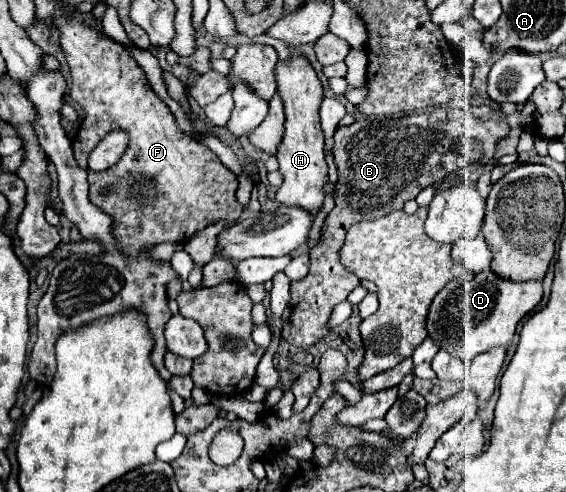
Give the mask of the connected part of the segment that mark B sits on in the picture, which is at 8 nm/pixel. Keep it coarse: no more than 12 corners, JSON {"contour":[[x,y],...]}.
{"contour":[[459,108],[337,128],[335,208],[283,338],[327,336],[359,286],[339,262],[359,220],[485,166],[509,124]]}

